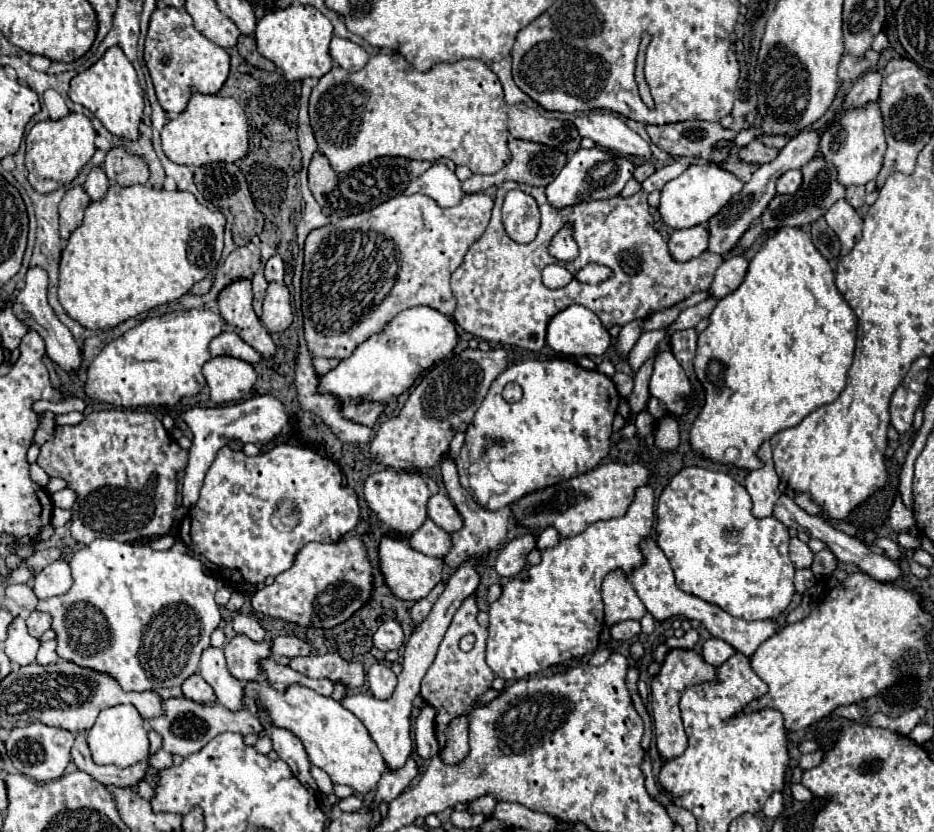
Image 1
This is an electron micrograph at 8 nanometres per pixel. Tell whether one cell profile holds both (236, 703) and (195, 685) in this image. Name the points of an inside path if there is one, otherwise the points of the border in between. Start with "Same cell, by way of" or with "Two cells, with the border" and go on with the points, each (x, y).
Two cells, with the border (199, 671), (203, 679), (213, 688), (216, 702)

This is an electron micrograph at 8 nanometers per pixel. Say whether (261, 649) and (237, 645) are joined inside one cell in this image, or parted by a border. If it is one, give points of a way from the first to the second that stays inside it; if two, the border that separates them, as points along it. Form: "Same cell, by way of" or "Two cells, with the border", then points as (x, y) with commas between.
Same cell, by way of (249, 649)

